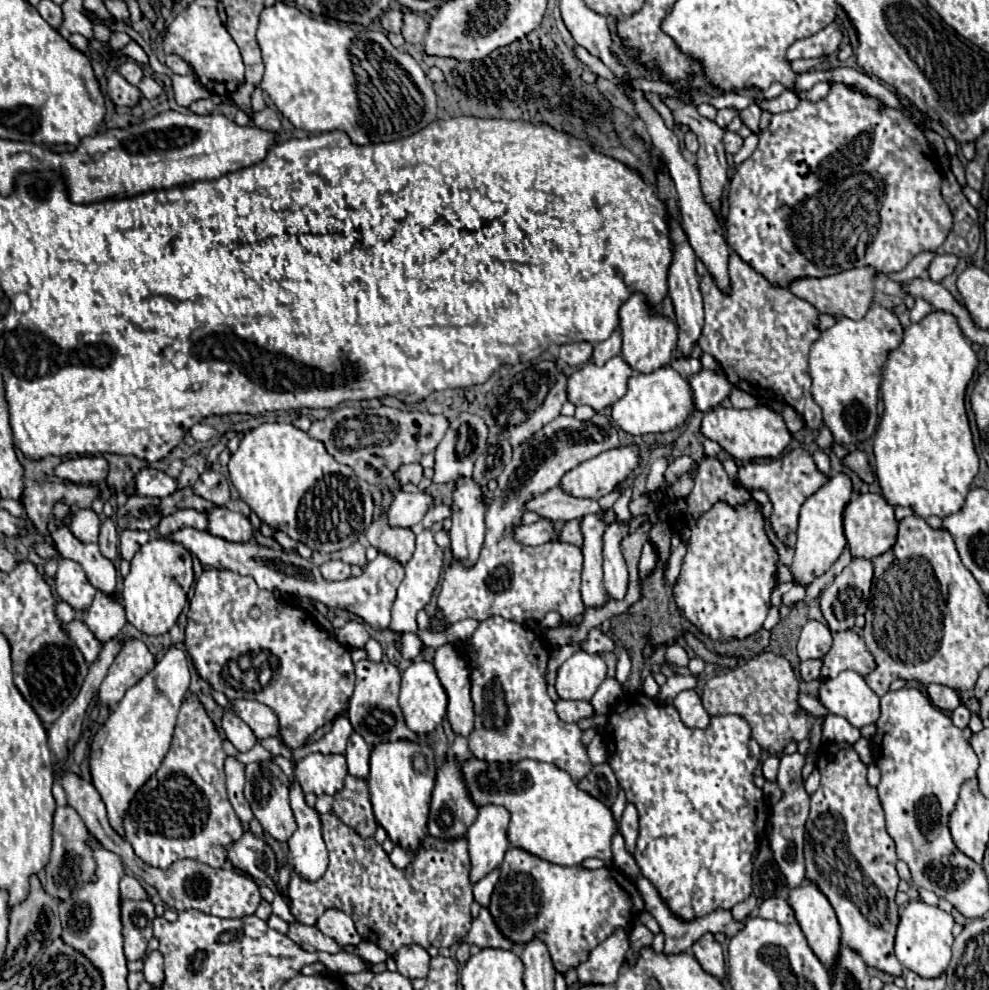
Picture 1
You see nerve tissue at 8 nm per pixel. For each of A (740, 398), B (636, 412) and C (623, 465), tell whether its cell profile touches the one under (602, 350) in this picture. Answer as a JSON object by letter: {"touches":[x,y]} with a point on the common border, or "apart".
{"A":"apart","B":"apart","C":"apart"}

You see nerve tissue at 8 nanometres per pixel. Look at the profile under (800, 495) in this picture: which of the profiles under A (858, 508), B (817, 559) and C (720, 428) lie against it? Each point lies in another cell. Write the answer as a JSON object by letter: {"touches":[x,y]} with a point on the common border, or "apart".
{"A":"apart","B":{"touches":[800,508]},"C":{"touches":[764,459]}}

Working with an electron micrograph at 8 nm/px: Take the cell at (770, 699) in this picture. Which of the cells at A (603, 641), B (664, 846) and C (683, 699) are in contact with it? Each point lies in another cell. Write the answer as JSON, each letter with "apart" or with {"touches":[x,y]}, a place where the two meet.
{"A":"apart","B":{"touches":[750,729]},"C":{"touches":[704,707]}}

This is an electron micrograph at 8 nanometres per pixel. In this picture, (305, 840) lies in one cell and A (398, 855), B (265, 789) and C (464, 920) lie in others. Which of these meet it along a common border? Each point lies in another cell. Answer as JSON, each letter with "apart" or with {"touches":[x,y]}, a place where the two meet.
{"A":"apart","B":{"touches":[292,812]},"C":{"touches":[327,857]}}

